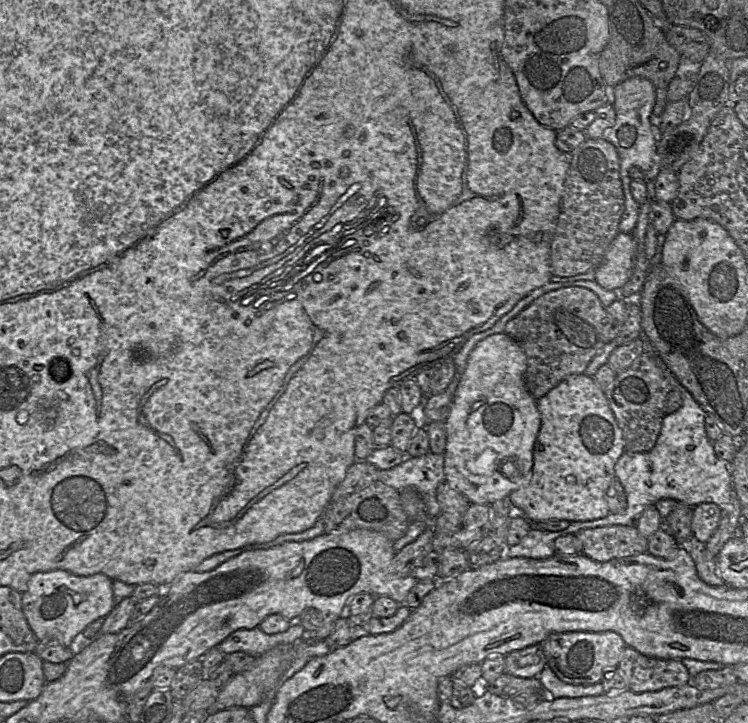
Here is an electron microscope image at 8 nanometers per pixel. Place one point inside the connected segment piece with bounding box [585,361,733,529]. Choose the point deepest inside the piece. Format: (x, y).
(682, 465)

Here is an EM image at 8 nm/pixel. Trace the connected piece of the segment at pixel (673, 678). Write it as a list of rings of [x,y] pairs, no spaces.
[[[626,645],[619,668],[633,692],[658,691],[691,682],[686,666],[678,659],[659,659],[641,654]]]

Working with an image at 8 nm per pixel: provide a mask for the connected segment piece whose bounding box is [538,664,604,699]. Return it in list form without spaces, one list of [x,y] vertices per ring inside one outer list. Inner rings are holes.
[[[547,664],[539,674],[538,679],[543,686],[545,693],[553,699],[598,696],[604,692],[600,682],[589,685],[565,683],[554,674]]]

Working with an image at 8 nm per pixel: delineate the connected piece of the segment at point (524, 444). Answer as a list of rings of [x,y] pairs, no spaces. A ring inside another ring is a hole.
[[[504,332],[481,340],[469,354],[446,420],[444,473],[448,484],[471,504],[490,505],[519,488],[500,471],[505,459],[515,461],[517,477],[520,472],[526,475],[532,471],[541,415],[537,400],[526,387],[525,372],[524,350]]]

